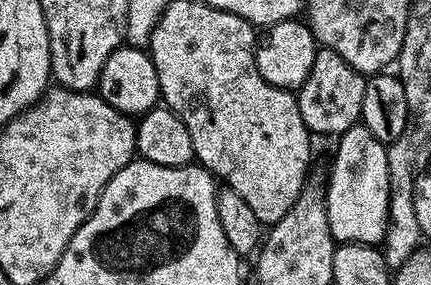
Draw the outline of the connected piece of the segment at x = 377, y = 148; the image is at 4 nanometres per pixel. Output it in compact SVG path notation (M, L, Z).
M364 126L350 128L338 137L339 150L327 186L327 217L331 237L339 244L370 244L379 246L387 234L389 214L389 170L387 149Z

